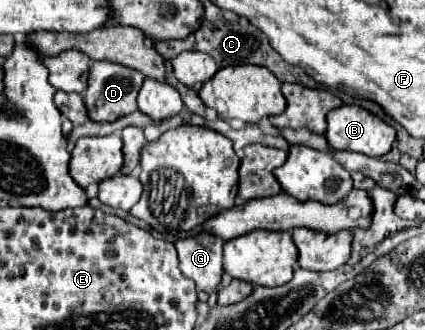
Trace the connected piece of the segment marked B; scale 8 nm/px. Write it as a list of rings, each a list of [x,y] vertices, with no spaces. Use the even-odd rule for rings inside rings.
[[[341,105],[333,111],[329,111],[325,137],[333,149],[355,151],[355,153],[363,153],[367,157],[383,157],[385,153],[391,151],[391,145],[395,141],[395,129],[391,125],[387,125],[383,119],[369,113],[367,109],[361,109],[357,105]]]

